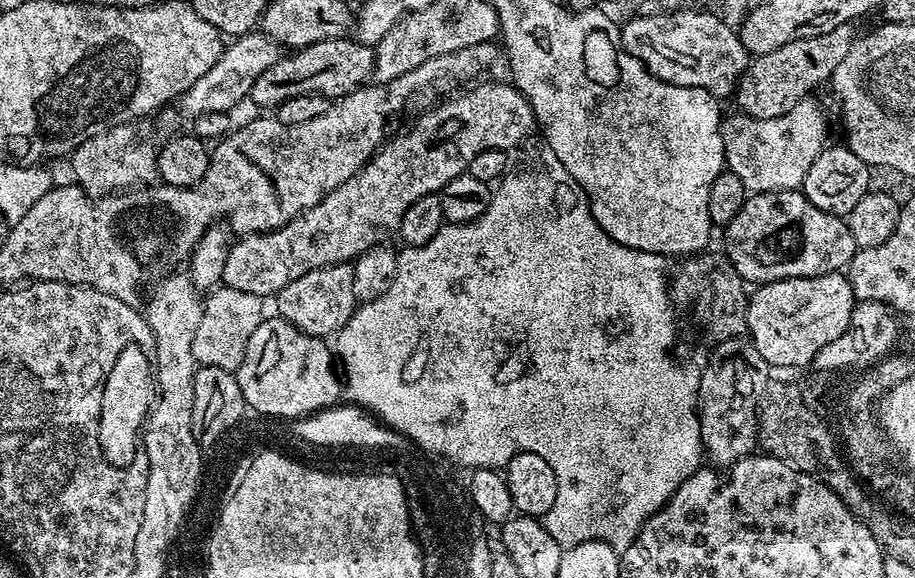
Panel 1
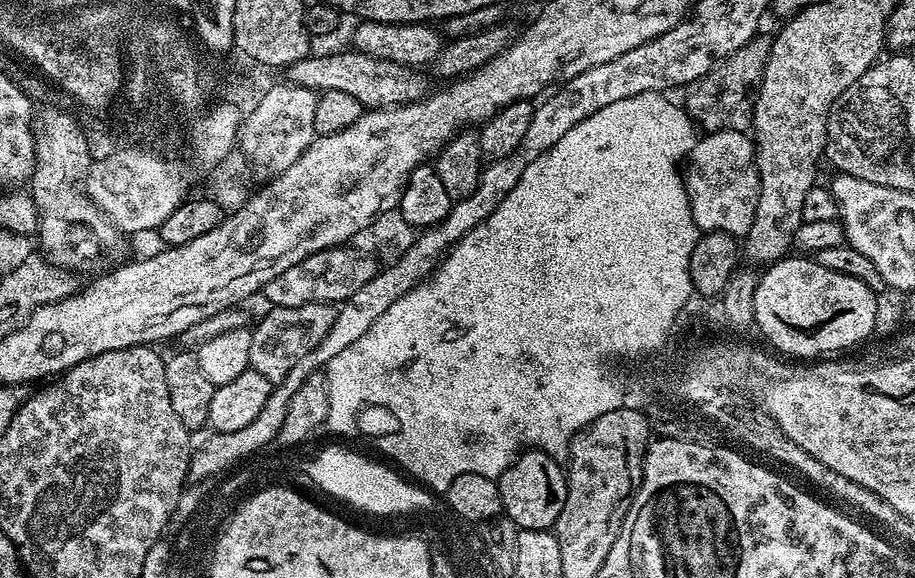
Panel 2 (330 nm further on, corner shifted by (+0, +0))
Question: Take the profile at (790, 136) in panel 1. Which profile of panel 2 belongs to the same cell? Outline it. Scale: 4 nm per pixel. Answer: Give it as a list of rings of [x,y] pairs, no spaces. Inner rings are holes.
[[[710,132],[701,137],[693,143],[686,164],[686,187],[694,222],[701,233],[728,232],[743,238],[756,217],[760,193],[753,137],[748,132]]]

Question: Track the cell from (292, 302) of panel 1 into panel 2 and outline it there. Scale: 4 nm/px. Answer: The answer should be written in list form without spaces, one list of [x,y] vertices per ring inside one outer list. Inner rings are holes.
[[[310,302],[306,306],[272,306],[267,310],[269,312],[257,322],[256,328],[254,324],[251,329],[248,366],[275,386],[290,374],[290,370],[294,370],[302,358],[306,358],[306,354],[310,354],[310,350],[314,350],[314,346],[318,346],[318,342],[322,342],[322,338],[326,338],[330,326],[334,326],[337,305]]]

